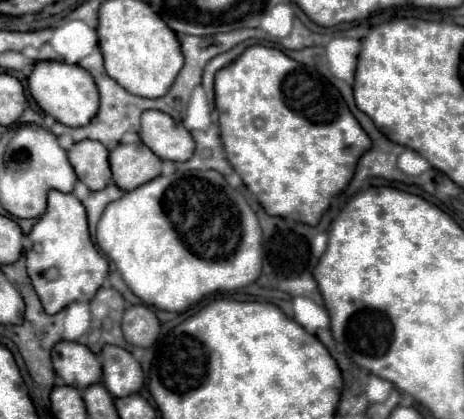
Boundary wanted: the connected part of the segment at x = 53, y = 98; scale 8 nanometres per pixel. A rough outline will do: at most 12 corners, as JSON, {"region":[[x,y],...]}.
{"region":[[37,62],[29,92],[65,126],[99,110],[93,76],[77,64]]}

